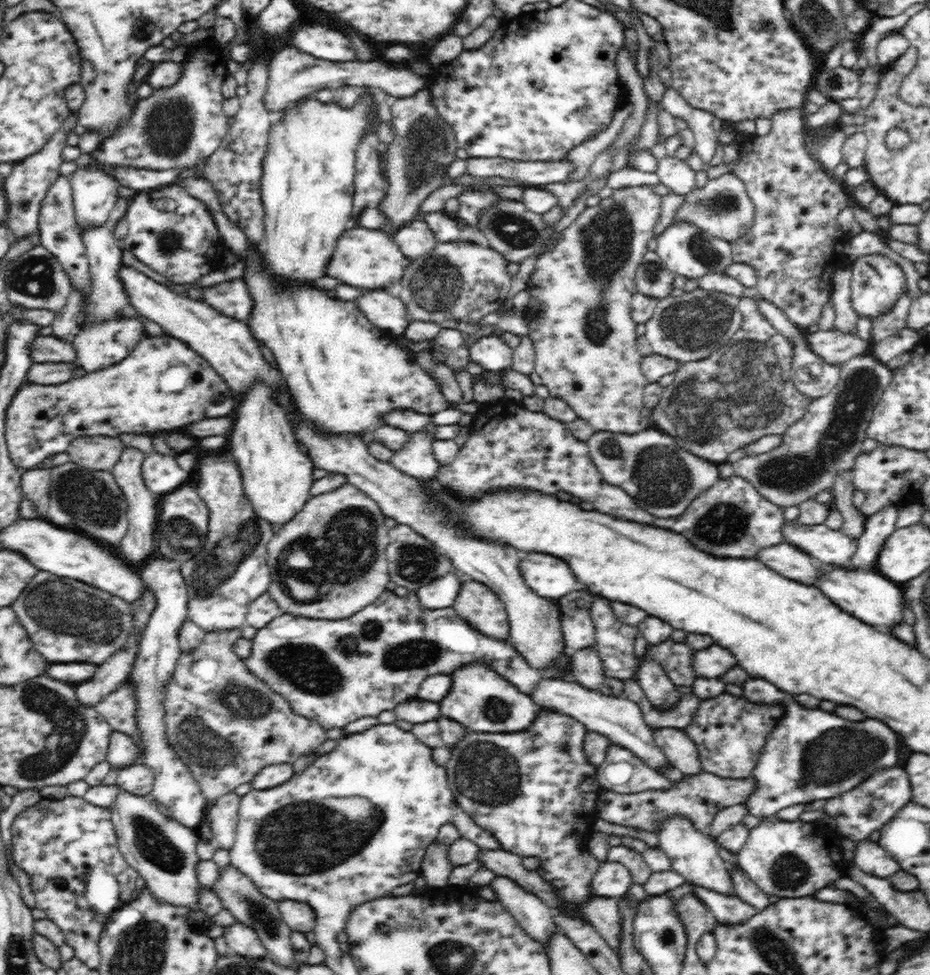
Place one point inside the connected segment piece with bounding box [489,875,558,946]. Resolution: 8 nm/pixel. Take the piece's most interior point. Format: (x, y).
(532, 913)

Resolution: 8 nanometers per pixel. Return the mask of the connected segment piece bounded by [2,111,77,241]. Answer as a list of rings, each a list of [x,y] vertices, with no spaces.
[[[70,111],[68,118],[62,122],[60,130],[56,134],[52,134],[52,138],[48,140],[44,148],[40,152],[32,154],[29,158],[16,163],[12,172],[2,179],[3,190],[8,201],[6,222],[12,241],[39,232],[39,210],[43,198],[46,196],[51,184],[60,176],[58,168],[63,163],[61,155],[62,150],[67,146],[66,137],[70,132],[74,132],[76,125],[77,115],[74,111]]]

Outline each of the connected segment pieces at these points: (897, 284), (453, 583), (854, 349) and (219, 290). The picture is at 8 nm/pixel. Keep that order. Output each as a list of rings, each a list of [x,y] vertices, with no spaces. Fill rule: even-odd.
[[[883,254],[860,256],[853,260],[850,269],[852,273],[851,304],[858,316],[866,316],[870,319],[880,316],[880,313],[886,312],[894,306],[898,302],[898,298],[906,291],[906,276],[902,268]]]
[[[450,572],[435,578],[426,586],[420,586],[416,590],[416,595],[420,599],[420,605],[430,610],[453,607],[460,586],[460,578],[454,575],[454,572]]]
[[[833,326],[829,331],[804,333],[810,350],[828,364],[841,365],[853,356],[868,354],[871,343],[856,334],[846,334]]]
[[[243,277],[204,288],[201,300],[234,320],[246,322],[251,316],[253,300]]]

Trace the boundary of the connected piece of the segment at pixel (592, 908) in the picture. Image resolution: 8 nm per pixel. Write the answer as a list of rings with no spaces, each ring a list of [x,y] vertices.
[[[592,896],[578,904],[578,913],[590,923],[615,950],[620,946],[621,916],[617,899]]]

